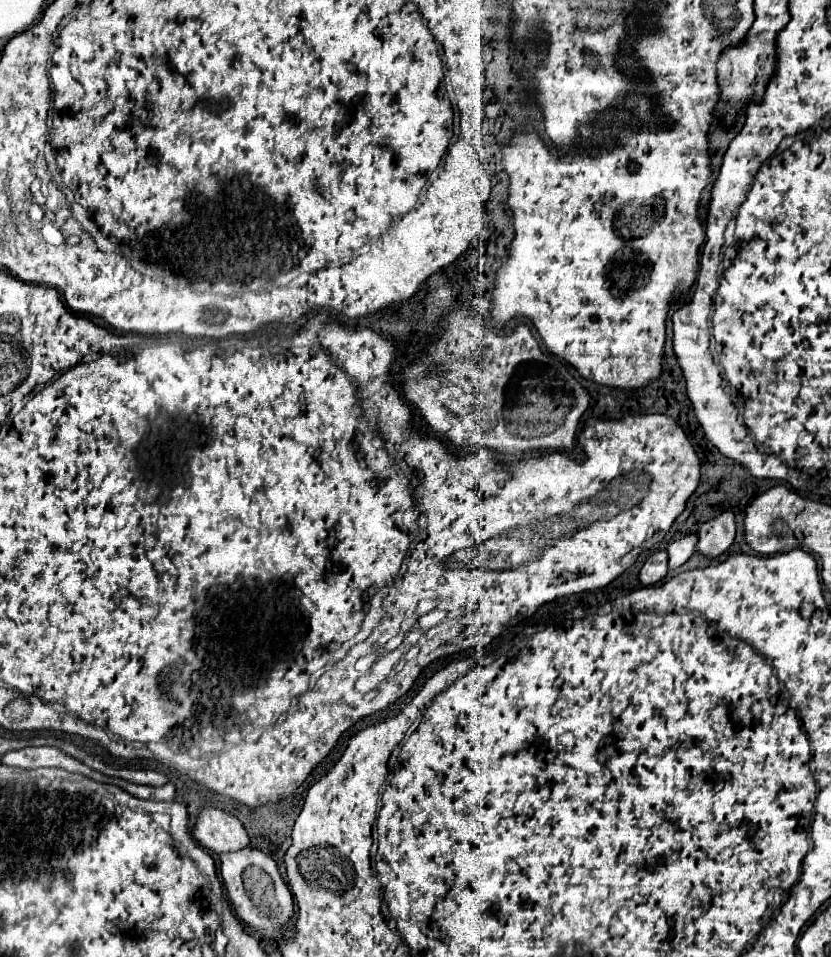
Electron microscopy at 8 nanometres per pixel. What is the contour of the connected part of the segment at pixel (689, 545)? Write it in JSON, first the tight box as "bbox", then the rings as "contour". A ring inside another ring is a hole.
{"bbox":[666,534,698,568],"contour":[[[688,534],[676,542],[672,542],[666,552],[668,552],[668,568],[678,568],[682,566],[696,550],[696,542],[698,542],[698,536],[696,534]]]}

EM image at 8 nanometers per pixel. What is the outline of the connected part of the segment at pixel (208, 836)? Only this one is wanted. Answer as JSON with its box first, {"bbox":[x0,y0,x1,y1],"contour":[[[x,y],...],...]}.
{"bbox":[194,808,250,854],"contour":[[[204,808],[200,812],[194,826],[194,838],[214,854],[236,852],[250,844],[242,822],[218,808]]]}

